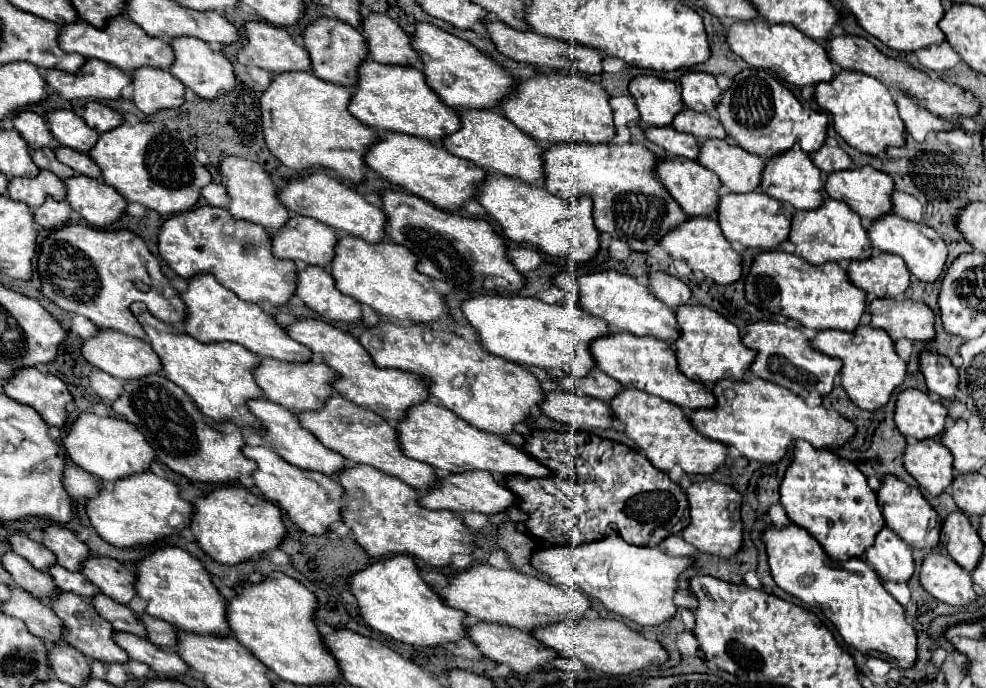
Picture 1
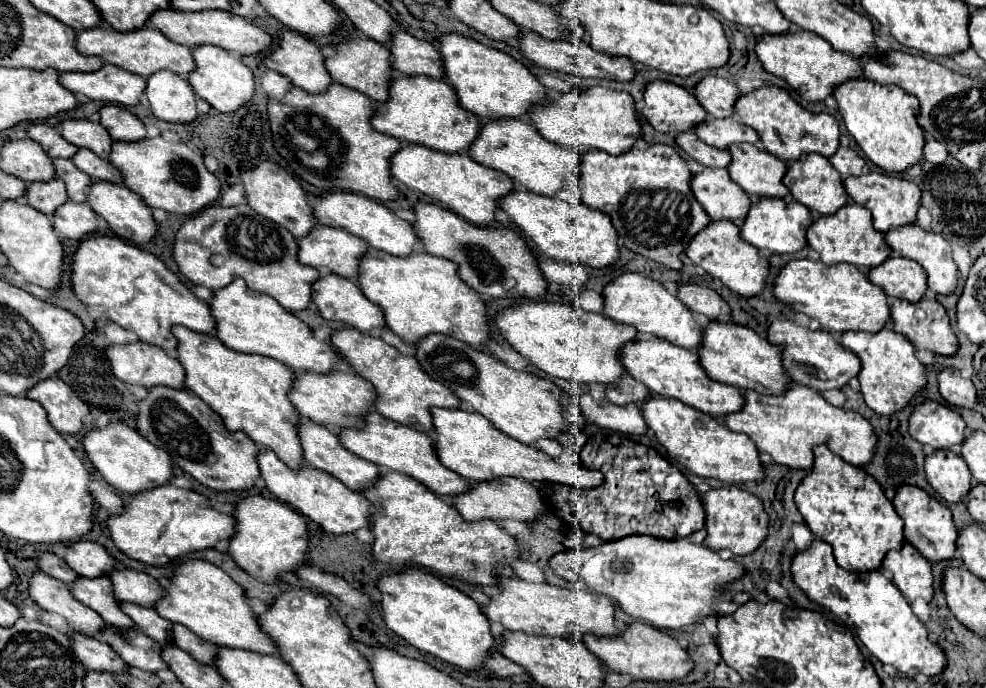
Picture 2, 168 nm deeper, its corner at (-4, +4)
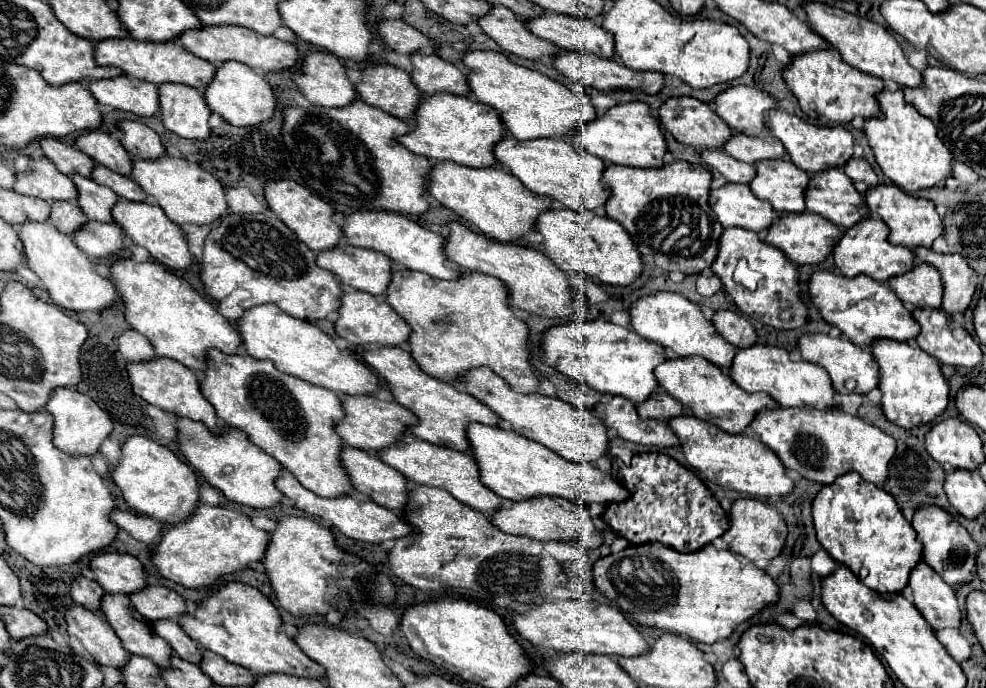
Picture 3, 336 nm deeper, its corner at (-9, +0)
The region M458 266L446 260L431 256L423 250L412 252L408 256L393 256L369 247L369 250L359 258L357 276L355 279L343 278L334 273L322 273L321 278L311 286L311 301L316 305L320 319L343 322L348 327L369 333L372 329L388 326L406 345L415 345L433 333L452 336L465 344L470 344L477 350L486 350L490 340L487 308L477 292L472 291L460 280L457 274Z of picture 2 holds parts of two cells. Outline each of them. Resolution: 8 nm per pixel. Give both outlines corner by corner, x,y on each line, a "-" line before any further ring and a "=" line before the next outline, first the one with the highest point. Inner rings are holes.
369,247
369,250
359,258
357,276
354,281
368,300
378,304
383,310
385,326
392,329
406,345
415,345
433,333
452,336
465,344
470,344
477,350
486,350
490,340
487,308
477,292
472,291
467,284
460,280
457,274
458,266
446,260
431,256
423,250
412,252
408,256
393,256
=
322,273
321,278
311,286
311,301
316,305
320,319
343,322
348,327
369,333
372,329
385,325
382,308
368,300
351,278
343,278
334,273

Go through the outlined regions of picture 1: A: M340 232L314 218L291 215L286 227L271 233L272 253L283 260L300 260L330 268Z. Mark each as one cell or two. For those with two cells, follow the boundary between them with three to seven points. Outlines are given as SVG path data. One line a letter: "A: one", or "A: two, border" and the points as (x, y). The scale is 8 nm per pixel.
A: one

